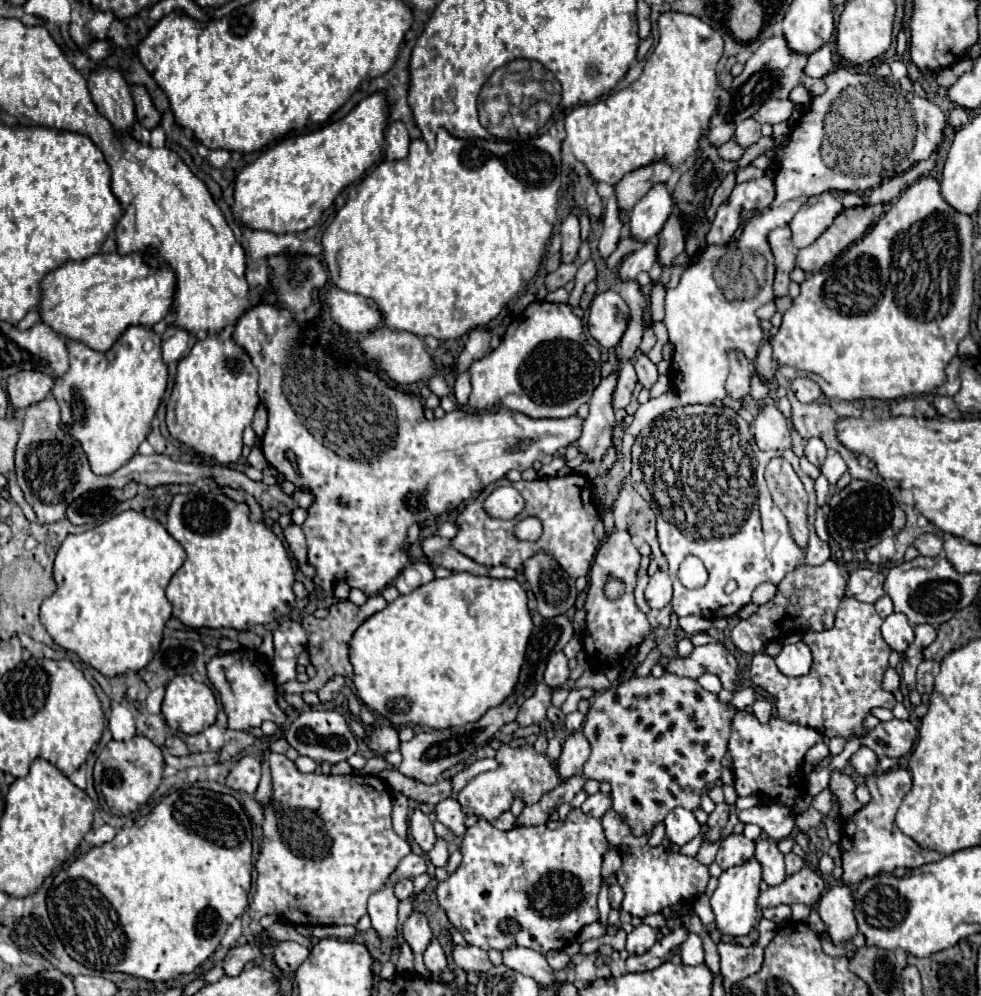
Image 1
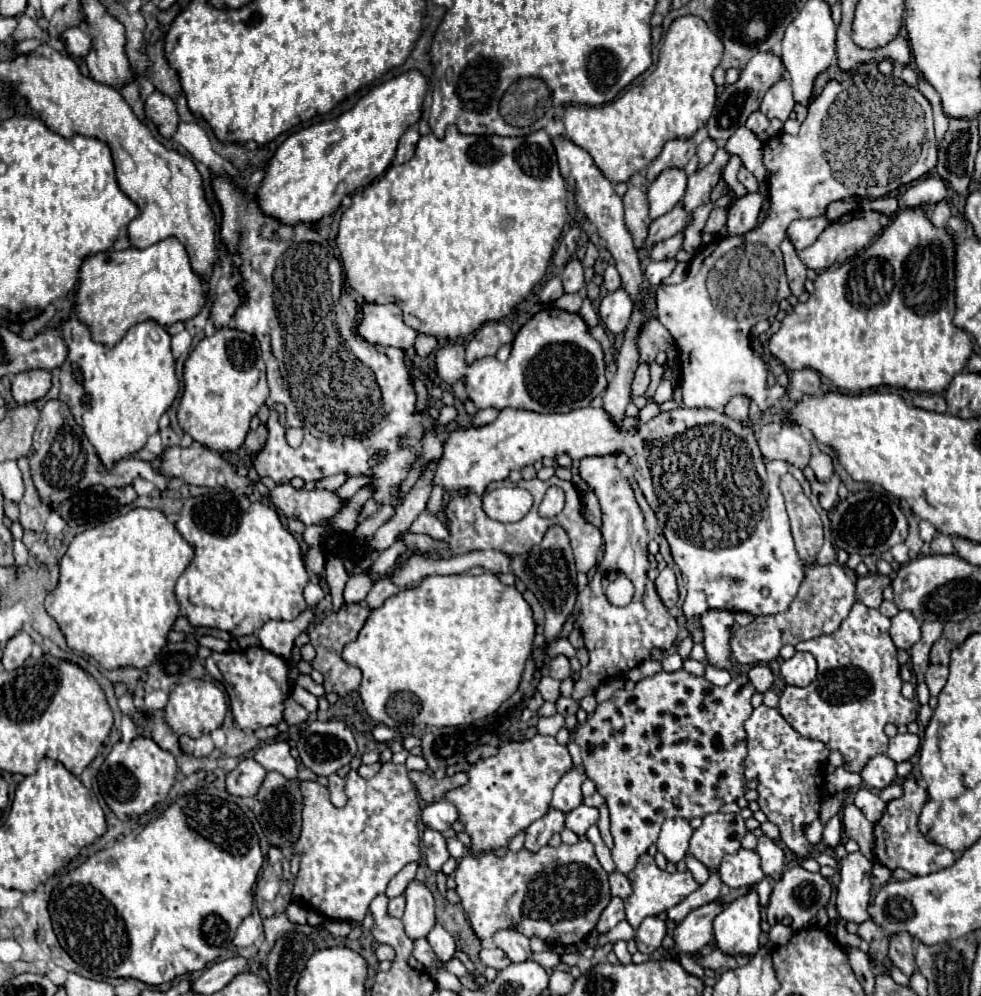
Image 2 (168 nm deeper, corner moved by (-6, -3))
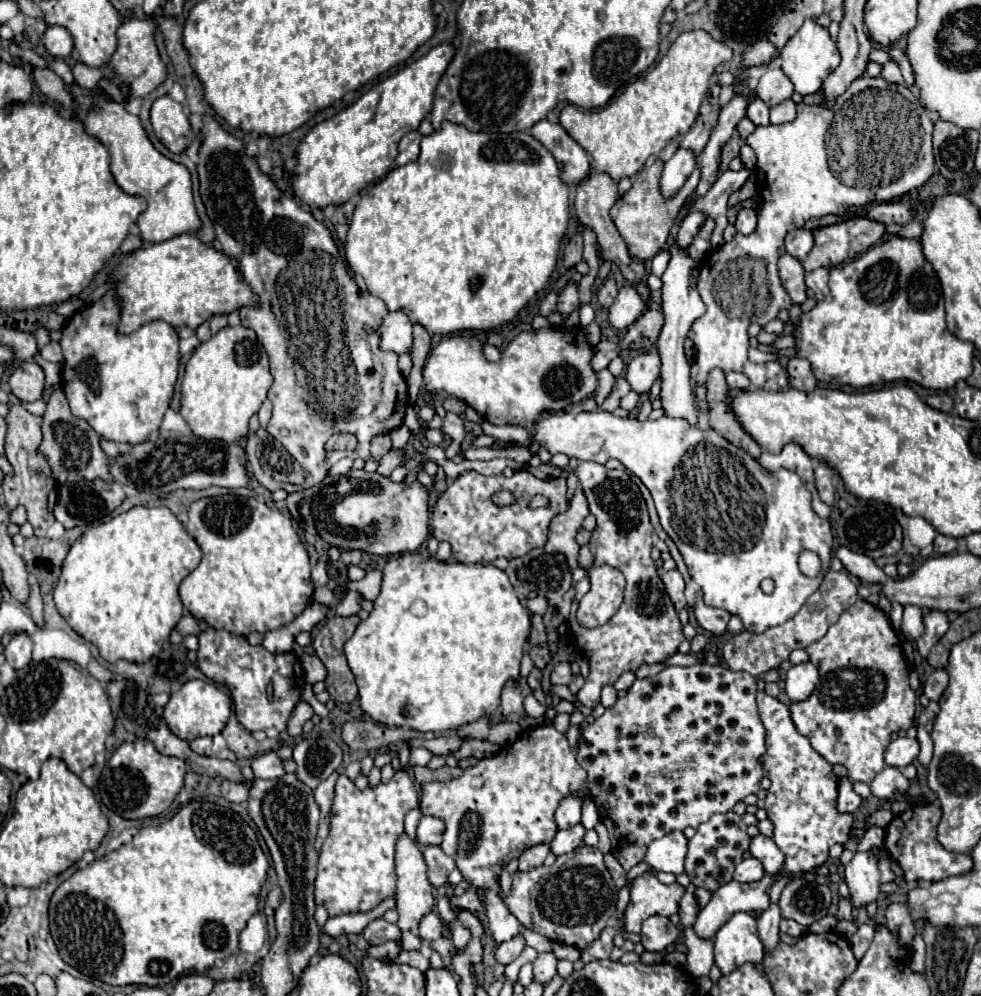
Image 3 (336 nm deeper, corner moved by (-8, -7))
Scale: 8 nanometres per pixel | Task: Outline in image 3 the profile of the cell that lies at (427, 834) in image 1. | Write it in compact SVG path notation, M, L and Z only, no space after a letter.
M422 846L420 850L428 864L428 880L436 888L444 886L448 882L448 874L456 868L456 862L448 854L444 854L440 846Z

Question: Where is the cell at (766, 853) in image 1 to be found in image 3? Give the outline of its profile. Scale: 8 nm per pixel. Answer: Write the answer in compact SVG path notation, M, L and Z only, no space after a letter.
M754 836L750 842L750 854L762 862L764 870L768 874L776 874L782 870L784 864L784 854L780 852L780 848L776 848L776 842L768 836Z

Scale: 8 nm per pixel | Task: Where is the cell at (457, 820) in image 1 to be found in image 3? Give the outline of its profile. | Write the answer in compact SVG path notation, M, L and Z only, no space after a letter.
M422 816L418 830L416 830L416 842L422 846L438 846L444 834L444 822L434 816Z

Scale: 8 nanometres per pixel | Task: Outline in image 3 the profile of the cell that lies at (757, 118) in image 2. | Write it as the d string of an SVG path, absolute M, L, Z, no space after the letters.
M754 98L752 104L748 104L746 116L748 116L756 126L766 126L766 124L770 124L770 120L768 120L770 108L768 108L760 98Z

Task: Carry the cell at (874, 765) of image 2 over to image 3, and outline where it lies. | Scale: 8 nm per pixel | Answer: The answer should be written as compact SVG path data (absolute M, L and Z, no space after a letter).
M886 766L870 784L870 790L880 800L892 800L896 796L906 794L910 788L910 780L902 776L902 772L894 766Z

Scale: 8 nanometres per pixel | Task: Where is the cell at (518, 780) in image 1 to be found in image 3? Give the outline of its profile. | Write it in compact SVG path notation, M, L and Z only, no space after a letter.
M554 726L532 728L530 732L522 734L516 742L504 746L504 750L500 750L496 756L482 758L478 760L476 766L466 768L464 774L454 780L422 784L420 812L444 820L446 830L440 846L448 856L456 860L456 866L462 872L464 880L482 892L486 904L488 928L498 944L514 938L522 930L520 922L502 902L498 892L502 866L508 864L508 860L518 858L524 850L538 844L548 844L552 840L552 836L558 830L554 822L554 812L560 800L568 794L576 794L578 798L584 798L588 794L588 780L584 768L576 762L576 748L572 748L566 736L558 732Z

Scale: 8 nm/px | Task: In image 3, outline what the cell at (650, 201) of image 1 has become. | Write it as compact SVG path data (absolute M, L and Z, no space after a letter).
M678 148L674 152L674 156L664 164L664 172L662 172L662 180L660 180L662 194L666 198L674 196L696 166L698 166L698 156L692 150Z

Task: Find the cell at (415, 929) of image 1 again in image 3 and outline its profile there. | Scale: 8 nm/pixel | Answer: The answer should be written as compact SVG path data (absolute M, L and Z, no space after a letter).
M402 832L396 840L396 876L398 876L398 892L396 892L396 908L398 908L398 928L400 930L418 930L418 922L424 914L428 914L434 906L434 896L432 896L432 884L426 878L426 862L420 852L420 846L408 838L406 832Z

